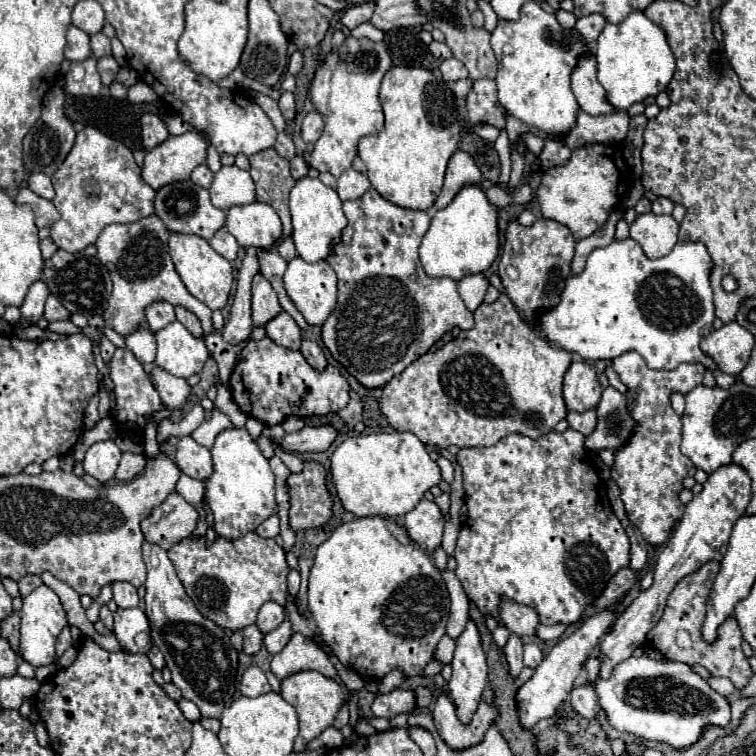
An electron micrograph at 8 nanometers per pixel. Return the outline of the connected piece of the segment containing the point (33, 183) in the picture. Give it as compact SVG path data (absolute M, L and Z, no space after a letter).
M32 173L32 175L28 177L28 187L30 187L36 195L40 195L40 197L44 197L44 199L52 199L52 197L54 197L54 187L52 187L52 183L50 183L50 177L44 175L44 173Z

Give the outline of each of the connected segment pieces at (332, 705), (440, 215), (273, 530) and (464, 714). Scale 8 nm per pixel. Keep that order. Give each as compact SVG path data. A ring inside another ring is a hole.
M300 671L294 673L290 677L286 677L282 681L282 691L280 695L298 711L298 719L300 719L300 733L294 741L294 751L300 753L304 751L306 743L312 741L314 737L318 737L326 727L332 725L338 709L344 705L346 701L346 691L344 687L336 681L336 679L328 679L318 671Z
M478 185L462 187L448 207L436 211L430 229L420 245L420 261L430 277L450 277L460 281L464 275L490 269L498 257L498 207L492 205Z
M270 515L268 519L264 519L264 521L258 525L256 533L258 533L260 537L276 537L276 535L280 533L280 527L278 527L278 517L276 517L276 515Z
M468 619L466 629L456 639L456 651L454 651L454 659L452 659L450 665L452 665L452 679L448 681L448 691L450 691L450 697L456 703L458 719L462 723L468 723L472 713L476 711L476 705L482 699L486 683L488 683L486 657L484 657L484 651L482 651L482 641L480 641L480 635L478 635L478 627L476 627L476 623L472 619Z

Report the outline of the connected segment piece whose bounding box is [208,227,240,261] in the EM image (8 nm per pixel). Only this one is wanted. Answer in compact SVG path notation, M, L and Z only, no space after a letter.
M226 227L218 229L208 243L210 243L210 247L212 247L216 253L220 253L222 257L226 257L228 261L234 261L234 259L236 259L236 253L238 253L238 249L240 249L240 245L238 245L236 239L228 233Z

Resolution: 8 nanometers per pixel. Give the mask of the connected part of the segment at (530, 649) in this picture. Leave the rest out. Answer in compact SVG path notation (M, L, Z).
M528 643L526 647L524 647L524 665L526 667L538 667L538 663L542 661L542 649L538 647L538 645L534 645L534 643Z

